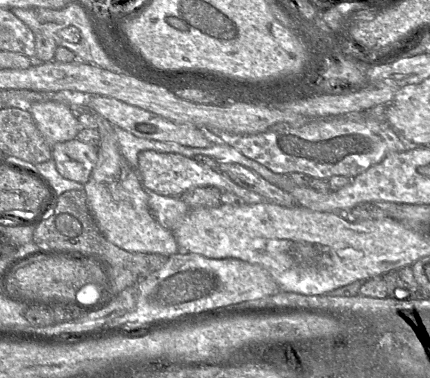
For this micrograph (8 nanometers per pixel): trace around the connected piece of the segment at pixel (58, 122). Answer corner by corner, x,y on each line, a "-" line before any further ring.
54,100
35,102
29,112
51,148
59,142
76,139
82,129
75,109
68,103

